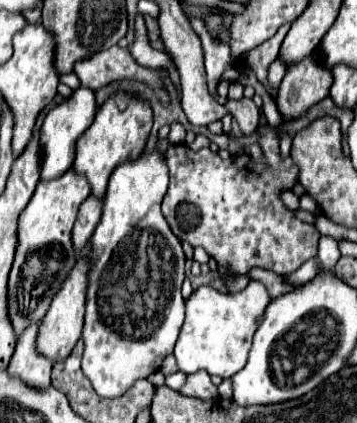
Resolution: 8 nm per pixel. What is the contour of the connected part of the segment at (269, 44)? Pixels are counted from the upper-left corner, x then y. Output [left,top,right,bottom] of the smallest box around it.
[246,24,290,96]

